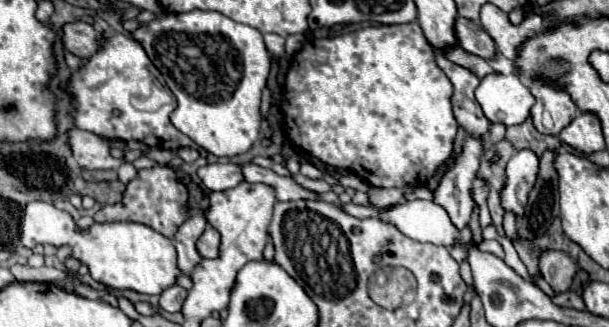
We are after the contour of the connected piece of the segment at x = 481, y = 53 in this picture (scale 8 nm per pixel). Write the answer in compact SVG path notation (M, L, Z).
M458 17L456 19L456 37L458 37L460 47L466 53L472 53L472 55L476 55L480 59L486 59L486 61L494 59L494 55L496 55L494 39L474 21Z

